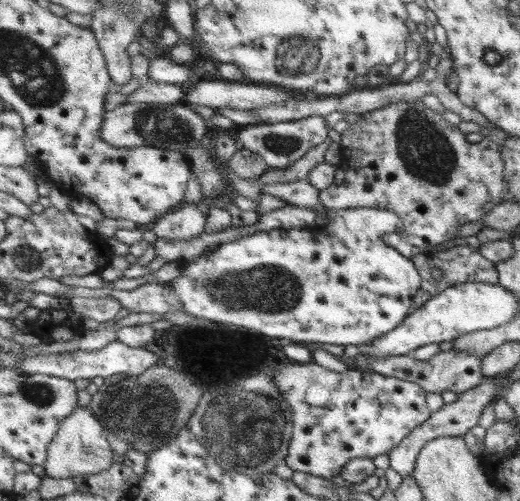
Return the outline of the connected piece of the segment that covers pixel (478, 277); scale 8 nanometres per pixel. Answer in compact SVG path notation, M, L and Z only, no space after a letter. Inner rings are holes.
M446 245L446 248L427 248L423 253L413 256L412 261L419 272L421 279L421 289L428 291L431 296L438 295L442 289L452 285L459 286L461 283L472 282L488 282L498 284L498 273L495 263L482 257L480 253L473 247L462 245ZM440 268L442 277L440 280L433 278L431 269Z

